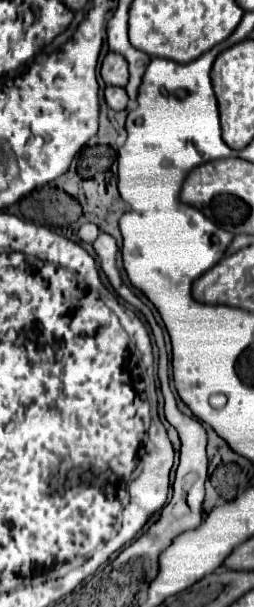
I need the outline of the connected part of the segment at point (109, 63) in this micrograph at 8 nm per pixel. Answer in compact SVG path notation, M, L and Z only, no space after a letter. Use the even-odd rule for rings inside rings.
M108 52L104 62L102 62L100 76L106 84L126 86L128 84L128 62L126 62L126 58L122 54Z

